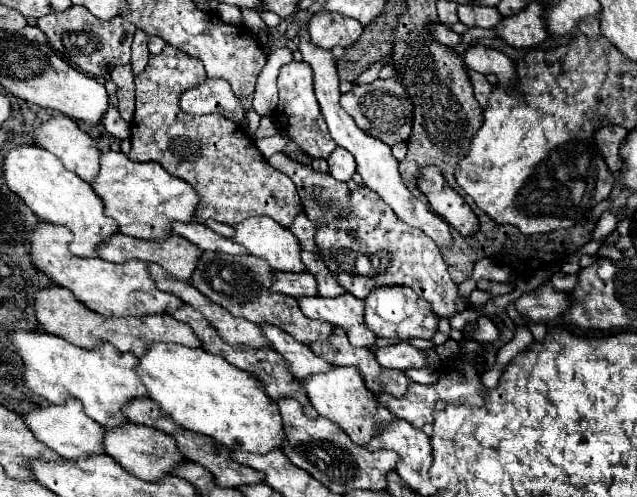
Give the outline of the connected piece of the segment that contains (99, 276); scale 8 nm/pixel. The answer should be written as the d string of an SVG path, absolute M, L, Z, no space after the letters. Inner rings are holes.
M39 222L29 232L29 250L31 262L37 270L41 270L53 284L69 288L73 296L85 304L89 310L109 318L109 316L145 316L145 312L169 312L169 308L177 308L183 304L177 296L161 292L155 288L145 262L141 260L127 260L127 264L113 264L101 258L79 258L73 256L67 246L71 242L71 230Z

